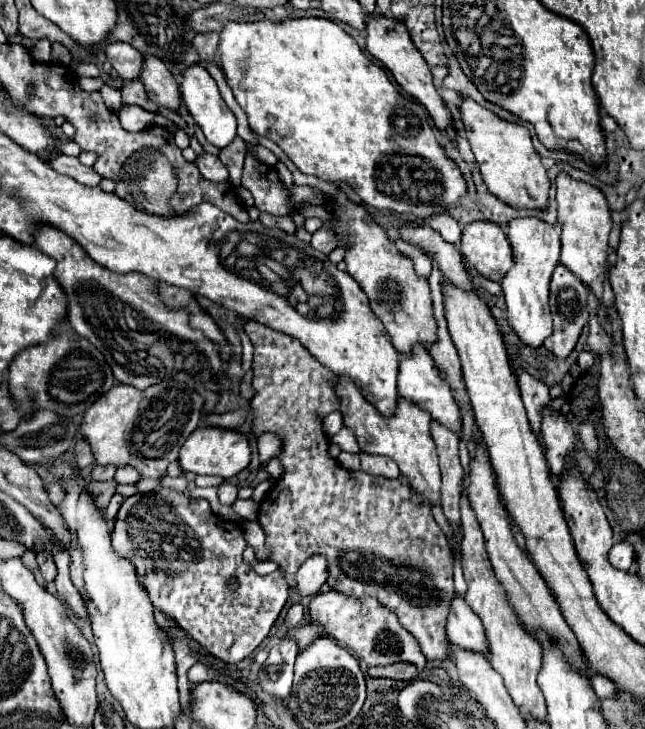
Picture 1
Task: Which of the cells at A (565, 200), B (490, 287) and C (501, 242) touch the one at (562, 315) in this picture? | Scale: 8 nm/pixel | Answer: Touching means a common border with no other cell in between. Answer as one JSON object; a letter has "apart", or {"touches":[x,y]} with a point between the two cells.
{"A":{"touches":[575,275]},"B":"apart","C":"apart"}

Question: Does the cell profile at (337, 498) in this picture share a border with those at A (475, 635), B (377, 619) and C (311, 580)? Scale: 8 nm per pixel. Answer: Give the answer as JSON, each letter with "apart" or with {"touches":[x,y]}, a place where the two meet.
{"A":{"touches":[447,620]},"B":{"touches":[392,611]},"C":{"touches":[313,555]}}

